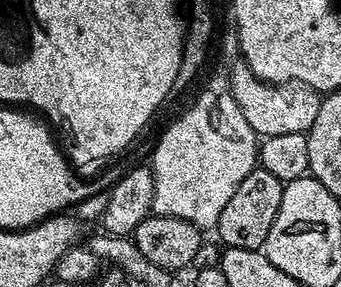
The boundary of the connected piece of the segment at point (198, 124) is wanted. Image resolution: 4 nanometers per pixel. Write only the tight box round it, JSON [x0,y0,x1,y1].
[150,89,258,231]

